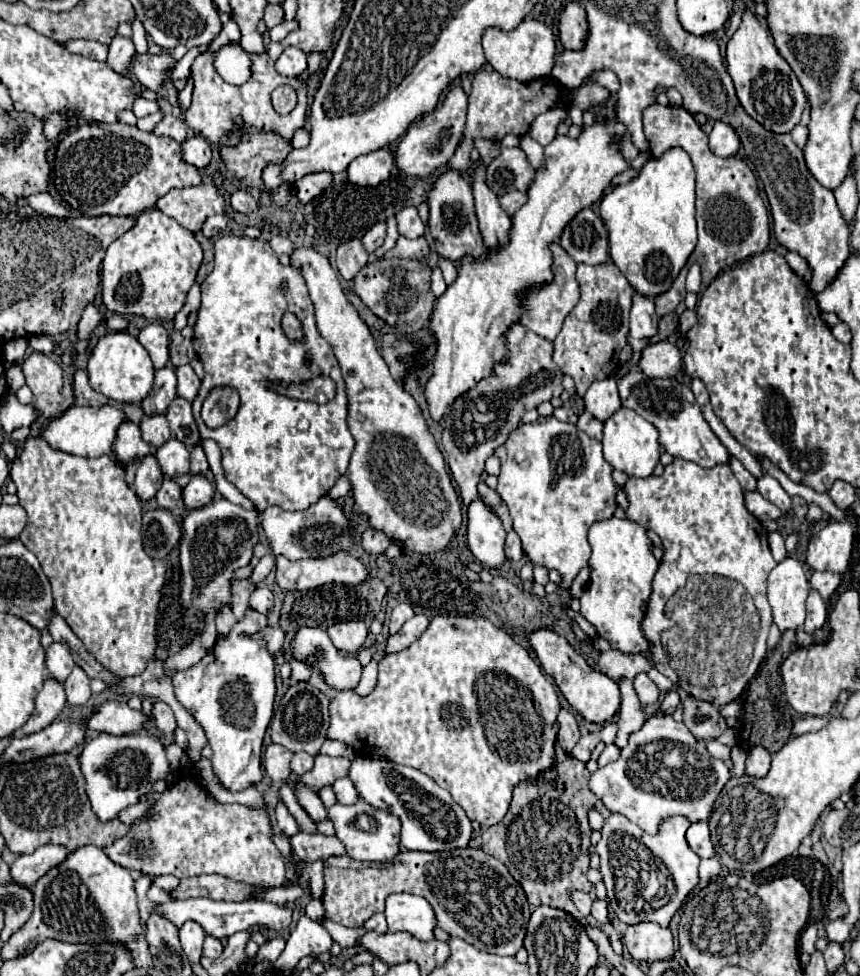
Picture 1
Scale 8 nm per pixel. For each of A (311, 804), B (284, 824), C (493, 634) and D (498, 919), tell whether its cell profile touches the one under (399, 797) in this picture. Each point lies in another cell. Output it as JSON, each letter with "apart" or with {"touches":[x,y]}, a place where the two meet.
{"A":"apart","B":"apart","C":{"touches":[424,774]},"D":{"touches":[433,851]}}

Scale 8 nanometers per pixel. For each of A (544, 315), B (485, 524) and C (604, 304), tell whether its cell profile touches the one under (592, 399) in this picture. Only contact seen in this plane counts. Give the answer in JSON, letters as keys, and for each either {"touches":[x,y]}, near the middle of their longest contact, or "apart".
{"A":"apart","B":"apart","C":{"touches":[595,382]}}

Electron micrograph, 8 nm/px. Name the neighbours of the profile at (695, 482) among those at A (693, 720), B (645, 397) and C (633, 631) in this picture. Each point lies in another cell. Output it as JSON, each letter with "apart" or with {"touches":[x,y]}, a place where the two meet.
{"A":{"touches":[702,700]},"B":{"touches":[701,464]},"C":{"touches":[645,610]}}

